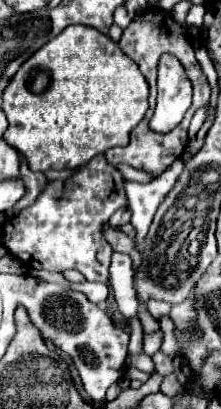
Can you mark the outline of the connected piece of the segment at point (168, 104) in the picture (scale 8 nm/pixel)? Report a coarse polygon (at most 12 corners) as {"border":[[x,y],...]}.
{"border":[[164,53],[150,129],[172,131],[192,105],[180,61]]}

